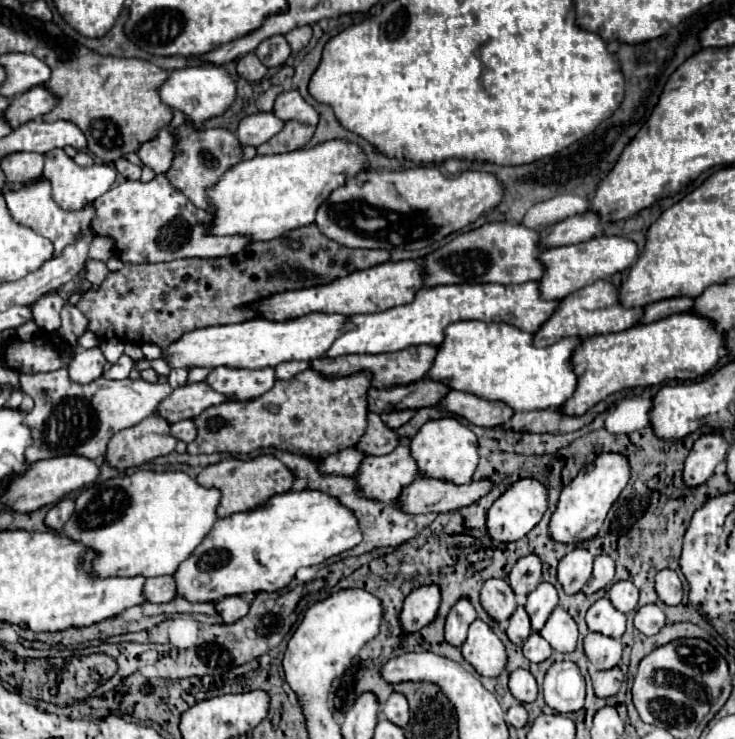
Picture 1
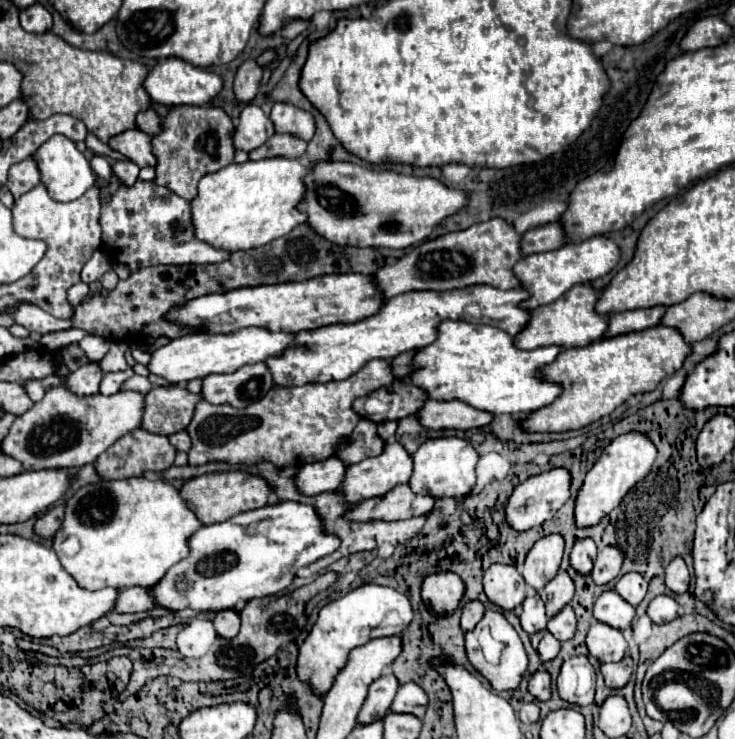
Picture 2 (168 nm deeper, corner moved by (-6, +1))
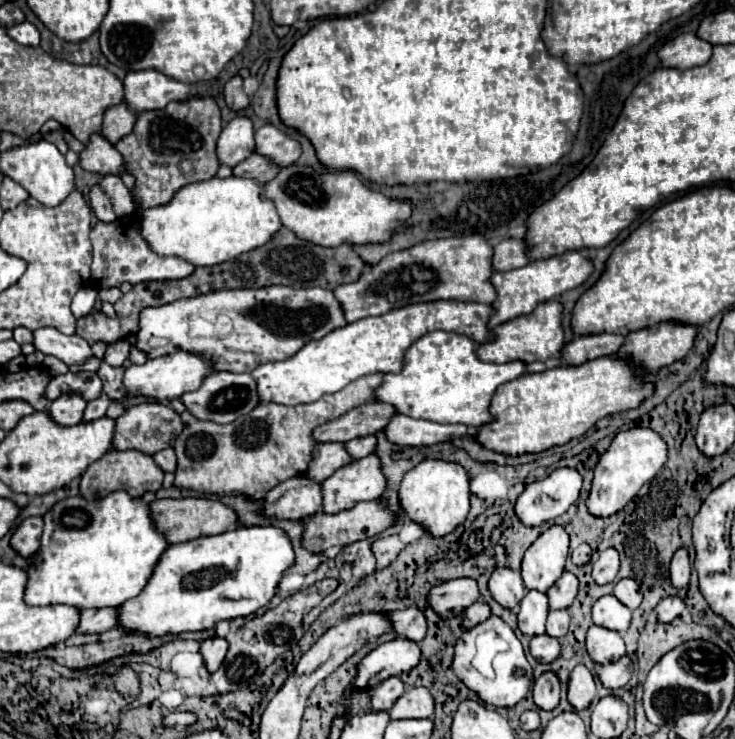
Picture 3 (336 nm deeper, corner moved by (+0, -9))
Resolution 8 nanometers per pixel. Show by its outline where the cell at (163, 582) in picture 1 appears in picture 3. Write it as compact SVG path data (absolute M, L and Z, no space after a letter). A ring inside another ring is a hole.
M102 608L102 610L82 610L82 620L78 626L78 632L94 634L94 632L106 632L118 626L118 608Z

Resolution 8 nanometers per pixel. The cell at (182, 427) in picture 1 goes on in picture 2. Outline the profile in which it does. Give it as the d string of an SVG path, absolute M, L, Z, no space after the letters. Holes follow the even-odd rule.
M178 432L178 434L172 434L170 438L170 444L176 448L176 450L182 450L182 452L188 452L190 450L190 436L186 432Z

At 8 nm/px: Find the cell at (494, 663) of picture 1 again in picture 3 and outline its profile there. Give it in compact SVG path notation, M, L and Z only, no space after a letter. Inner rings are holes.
M490 616L486 622L482 622L482 624L478 624L478 626L474 626L472 630L466 630L464 634L462 634L462 638L456 642L456 654L454 654L454 664L452 664L452 668L454 668L454 672L456 672L456 676L470 688L470 690L474 690L478 696L480 696L480 700L484 700L486 704L492 704L492 706L514 706L516 702L520 702L524 696L526 696L526 692L528 692L528 688L530 688L530 682L532 682L532 668L530 668L530 664L528 664L528 660L526 660L526 656L524 656L524 648L522 648L522 644L520 644L520 640L514 636L514 632L512 632L512 628L506 624L506 622L502 622L498 616ZM486 630L494 630L502 640L506 640L508 642L508 654L506 654L506 658L502 660L502 664L498 664L498 672L496 672L496 678L484 678L476 668L472 668L472 658L474 658L474 640L476 640L476 636L480 634L480 632L486 632Z

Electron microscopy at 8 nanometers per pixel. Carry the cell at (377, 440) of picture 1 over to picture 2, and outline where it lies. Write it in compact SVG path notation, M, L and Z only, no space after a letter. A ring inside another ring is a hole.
M360 420L352 430L350 438L336 450L336 456L346 464L356 464L364 458L378 456L384 448L384 440L376 436L376 424L370 420Z

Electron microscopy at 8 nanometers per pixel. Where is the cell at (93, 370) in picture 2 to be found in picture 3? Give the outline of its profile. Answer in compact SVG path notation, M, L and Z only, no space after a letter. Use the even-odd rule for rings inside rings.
M62 394L48 408L50 416L62 426L78 424L82 420L84 410L86 410L86 400L80 394Z

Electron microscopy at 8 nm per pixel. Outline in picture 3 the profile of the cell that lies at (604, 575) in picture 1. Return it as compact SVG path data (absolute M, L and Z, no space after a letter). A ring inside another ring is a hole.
M608 548L600 554L600 558L594 562L594 570L592 570L592 578L594 582L598 584L608 584L616 578L616 572L618 572L618 566L620 566L620 558L618 558L618 552L614 548Z

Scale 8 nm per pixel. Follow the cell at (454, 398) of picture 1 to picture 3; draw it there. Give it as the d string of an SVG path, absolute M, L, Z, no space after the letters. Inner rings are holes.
M396 414L384 428L390 442L400 446L432 446L446 442L452 436L466 434L464 424L438 424L430 420L416 420L404 414Z

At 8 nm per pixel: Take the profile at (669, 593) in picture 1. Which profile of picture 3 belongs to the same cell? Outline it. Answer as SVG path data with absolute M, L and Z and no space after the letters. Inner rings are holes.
M678 550L670 562L670 582L674 588L686 588L690 580L690 560L686 550Z

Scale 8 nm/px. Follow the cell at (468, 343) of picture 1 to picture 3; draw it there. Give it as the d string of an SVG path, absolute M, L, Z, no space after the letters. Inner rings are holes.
M444 330L424 334L406 352L402 372L384 376L382 386L376 390L376 398L394 404L400 414L412 418L466 426L484 426L494 422L490 402L496 388L522 376L526 372L526 364L518 360L506 364L482 362L476 354L478 346L478 342L466 338L464 334Z

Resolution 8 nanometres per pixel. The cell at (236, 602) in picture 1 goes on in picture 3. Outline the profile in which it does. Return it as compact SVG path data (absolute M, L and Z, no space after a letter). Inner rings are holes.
M214 636L214 638L206 638L206 640L202 642L200 652L202 652L204 662L206 662L206 666L208 666L210 672L218 670L218 666L222 664L222 660L224 660L224 656L226 656L226 650L228 650L226 638Z

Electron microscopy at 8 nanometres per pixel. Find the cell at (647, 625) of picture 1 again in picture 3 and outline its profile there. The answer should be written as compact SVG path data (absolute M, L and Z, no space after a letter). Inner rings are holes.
M670 596L670 598L664 598L664 600L656 606L654 614L656 614L656 620L658 620L658 622L668 624L668 622L672 622L676 616L680 616L684 608L686 608L686 606L684 606L684 602L682 602L680 598Z

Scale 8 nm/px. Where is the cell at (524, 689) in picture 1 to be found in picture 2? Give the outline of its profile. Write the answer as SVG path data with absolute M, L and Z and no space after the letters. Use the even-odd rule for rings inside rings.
M540 670L532 676L530 684L528 684L528 692L538 698L538 700L550 700L552 696L552 688L550 688L550 674L546 670Z

